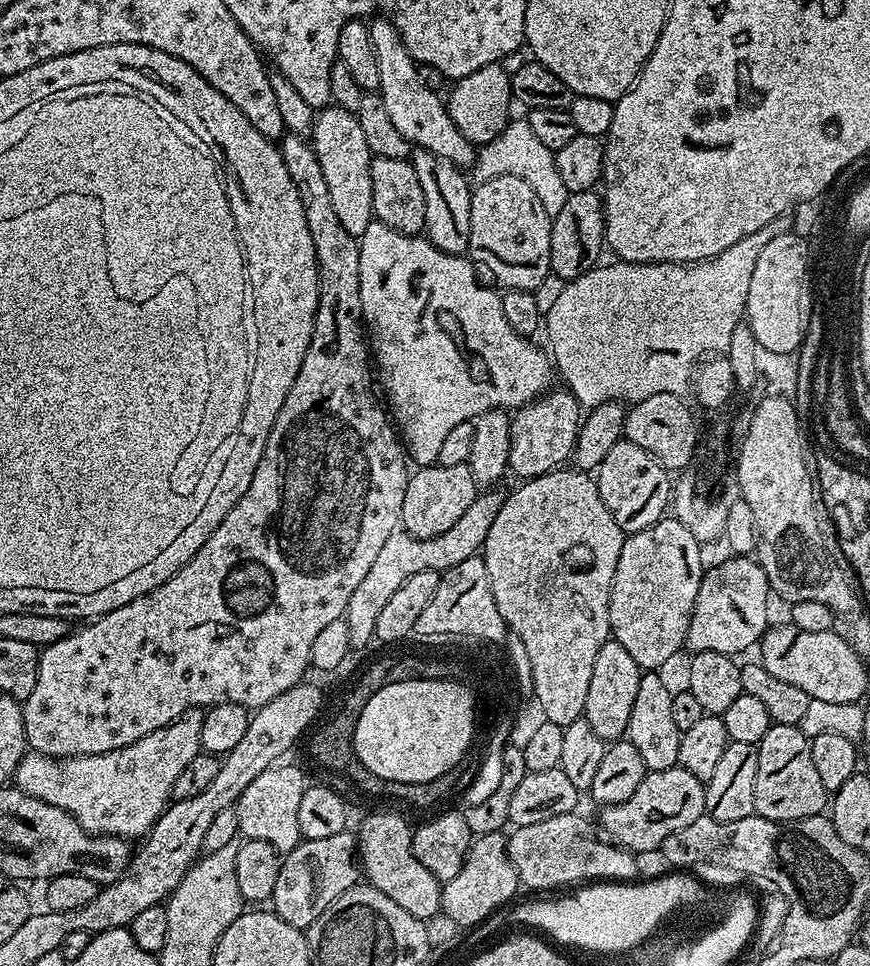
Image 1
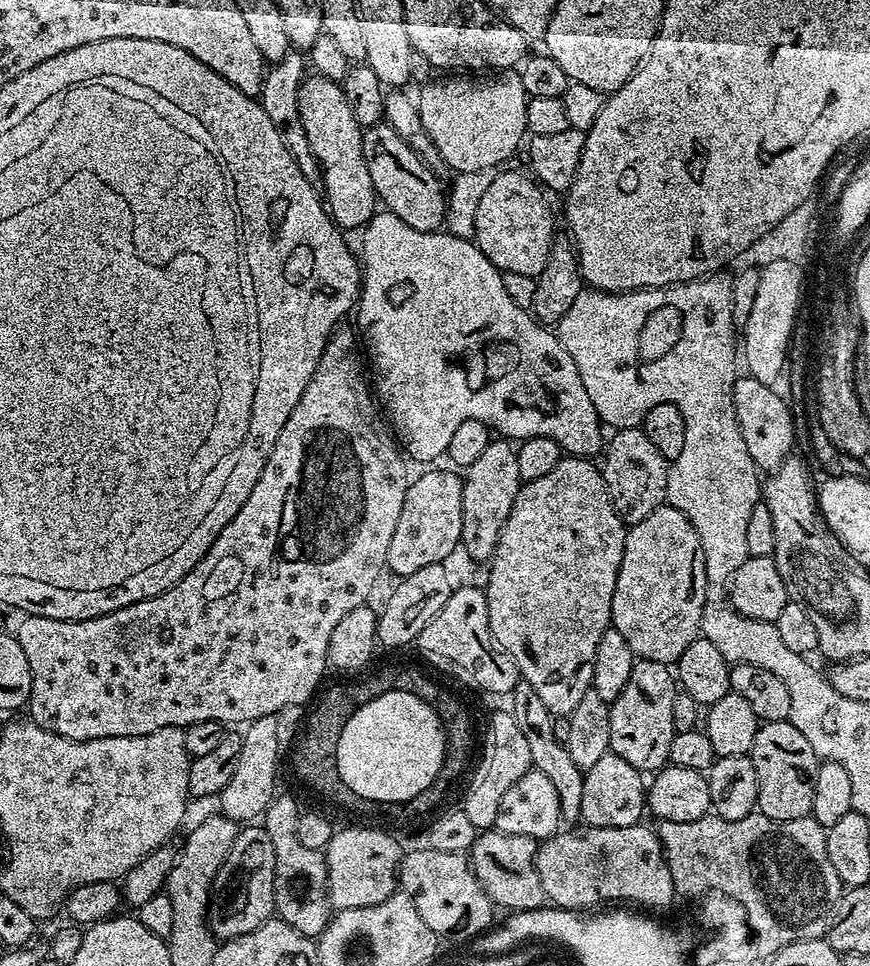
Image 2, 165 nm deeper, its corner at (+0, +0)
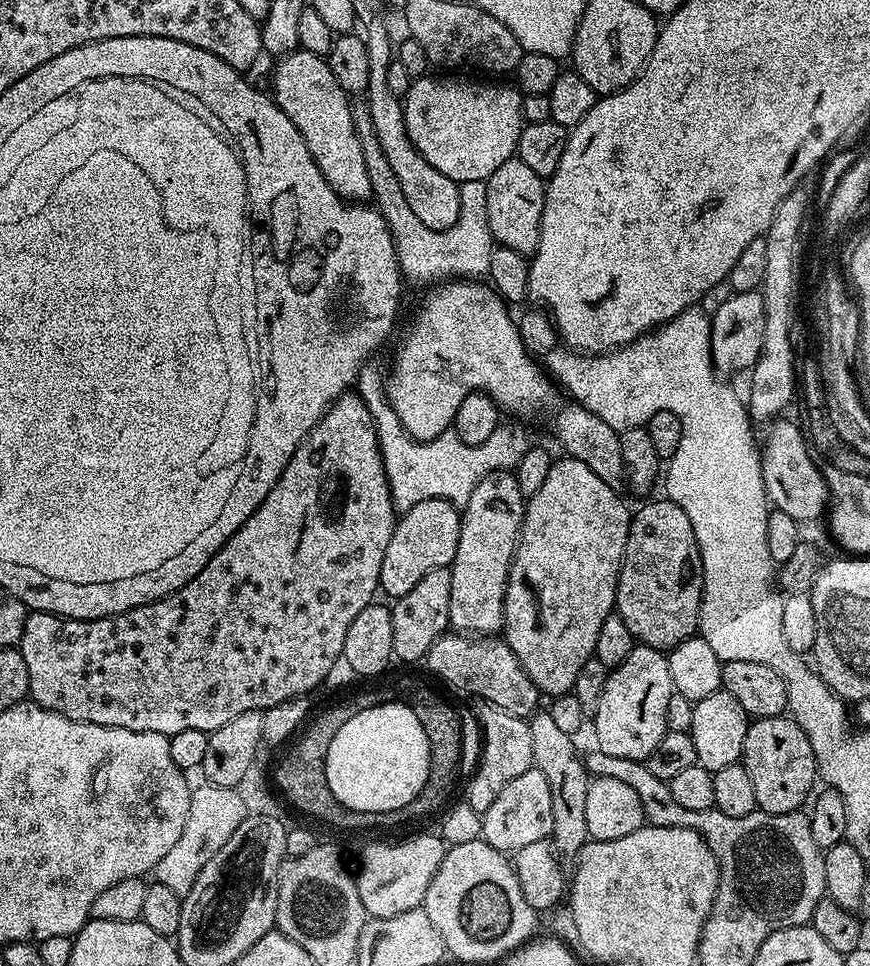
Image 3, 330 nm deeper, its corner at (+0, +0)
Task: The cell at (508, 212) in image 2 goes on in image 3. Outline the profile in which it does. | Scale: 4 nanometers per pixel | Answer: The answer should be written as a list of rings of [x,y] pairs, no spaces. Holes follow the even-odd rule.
[[[513,158],[502,162],[498,170],[488,177],[486,190],[486,218],[490,222],[490,234],[499,247],[518,250],[518,254],[531,257],[538,246],[540,223],[544,209],[545,181],[526,162]]]

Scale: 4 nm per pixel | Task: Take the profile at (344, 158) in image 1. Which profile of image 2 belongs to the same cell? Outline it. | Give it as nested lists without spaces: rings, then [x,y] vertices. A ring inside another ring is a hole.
[[[309,75],[300,83],[298,90],[298,114],[302,118],[302,130],[306,130],[310,150],[314,158],[320,162],[322,196],[326,201],[329,216],[341,229],[363,229],[378,211],[378,197],[374,190],[374,182],[370,182],[370,170],[366,170],[366,158],[362,158],[364,134],[360,123],[354,118],[354,110],[350,110],[350,102],[346,102],[343,87],[337,81],[325,76]]]

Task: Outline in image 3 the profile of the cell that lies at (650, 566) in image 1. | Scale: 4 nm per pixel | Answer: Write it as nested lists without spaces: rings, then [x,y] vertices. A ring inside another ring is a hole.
[[[667,498],[652,500],[649,504],[642,505],[637,512],[635,509],[630,516],[624,561],[620,563],[620,577],[618,578],[618,586],[616,587],[616,606],[614,609],[615,615],[620,616],[622,622],[626,622],[626,630],[630,630],[633,641],[648,644],[651,648],[671,650],[677,648],[677,646],[688,639],[688,637],[697,635],[700,622],[700,595],[702,594],[703,589],[704,575],[702,574],[700,551],[698,550],[698,542],[694,538],[694,526],[690,526],[690,518],[686,518],[686,514],[682,514],[682,510],[679,506],[677,506],[674,501]]]

